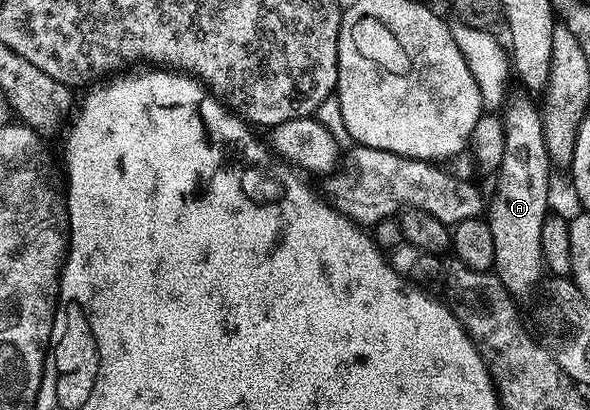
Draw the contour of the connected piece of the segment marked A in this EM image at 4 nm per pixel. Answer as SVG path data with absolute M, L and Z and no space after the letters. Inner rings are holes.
M517 100L514 104L506 103L503 108L503 123L505 125L505 141L503 142L503 162L495 173L497 189L493 192L493 200L487 204L487 223L491 230L491 238L495 238L495 258L493 268L501 279L501 286L514 298L520 298L524 292L529 292L537 284L537 279L543 273L541 259L541 243L539 238L543 234L543 222L550 215L548 206L548 190L551 183L551 165L549 155L545 150L541 114L536 103L529 100Z

